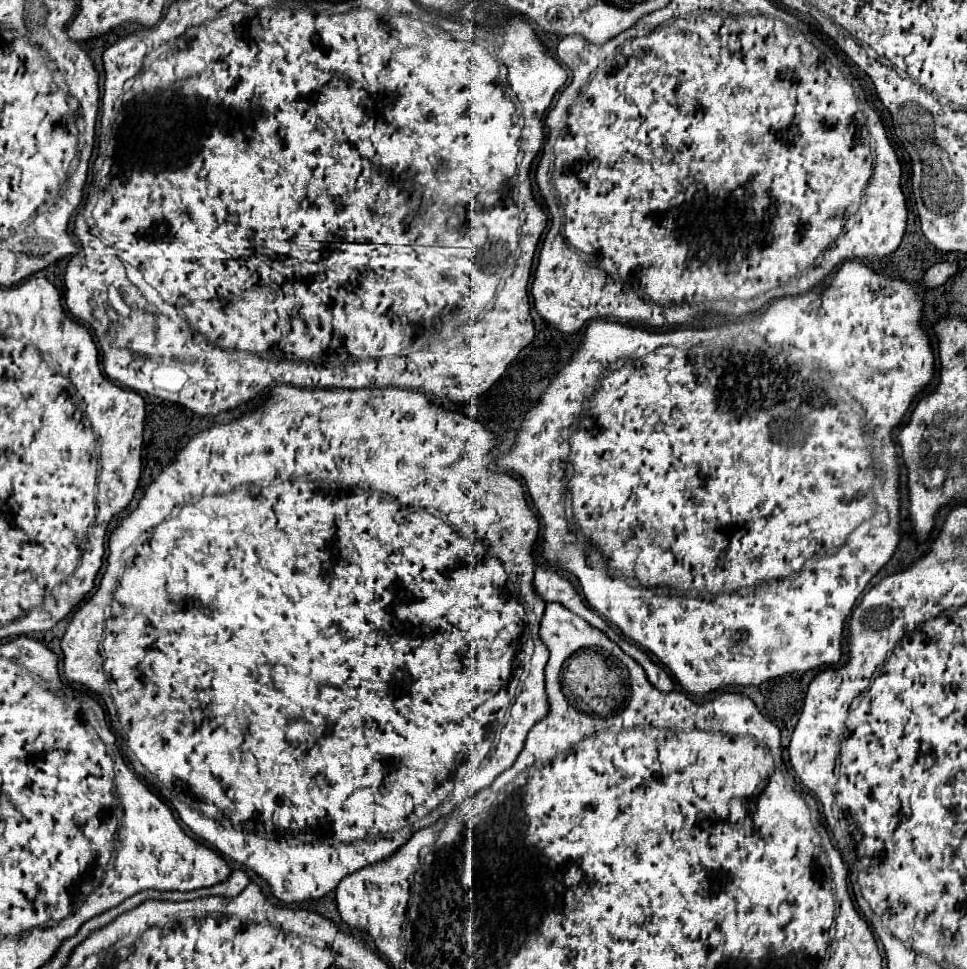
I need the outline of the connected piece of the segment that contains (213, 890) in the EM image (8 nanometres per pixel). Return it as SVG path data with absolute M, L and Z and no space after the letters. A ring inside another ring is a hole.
M233 871L231 877L229 877L225 883L221 883L221 885L217 885L217 887L205 887L205 889L201 889L201 891L191 891L191 893L189 893L189 899L209 897L209 895L219 895L219 897L231 899L231 897L239 895L239 893L245 889L247 883L249 883L249 877L245 875L245 871Z

